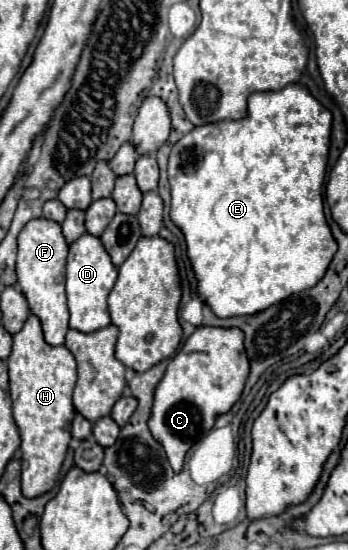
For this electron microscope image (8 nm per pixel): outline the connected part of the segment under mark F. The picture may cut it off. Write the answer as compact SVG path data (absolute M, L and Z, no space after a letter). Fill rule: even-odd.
M31 219L19 233L17 253L17 283L21 285L33 315L41 319L43 335L49 345L63 345L69 331L69 309L65 299L65 261L69 245L61 225L51 219Z

